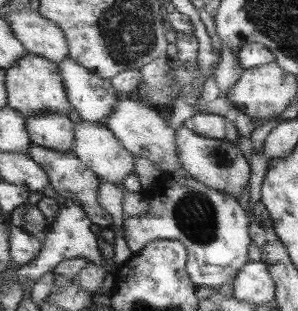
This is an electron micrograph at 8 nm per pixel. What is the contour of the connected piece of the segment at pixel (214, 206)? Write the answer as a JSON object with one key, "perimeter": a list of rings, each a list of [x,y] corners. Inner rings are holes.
{"perimeter":[[[163,176],[153,188],[143,190],[141,195],[149,202],[150,213],[144,216],[135,216],[125,221],[125,240],[132,254],[137,254],[151,241],[179,240],[189,250],[187,269],[192,280],[197,285],[207,285],[214,290],[221,289],[220,285],[235,283],[245,265],[249,264],[249,247],[254,243],[250,233],[251,215],[247,213],[237,197],[228,193],[207,187],[193,177],[181,180]]]}

